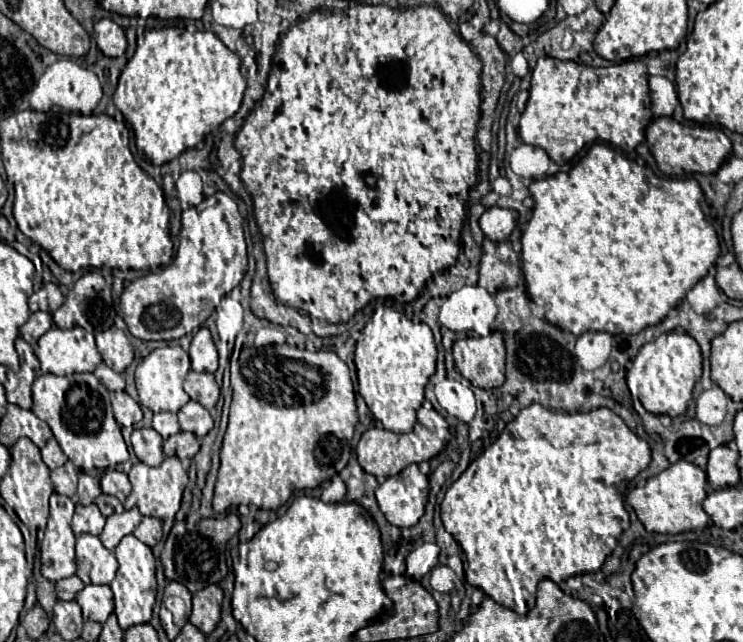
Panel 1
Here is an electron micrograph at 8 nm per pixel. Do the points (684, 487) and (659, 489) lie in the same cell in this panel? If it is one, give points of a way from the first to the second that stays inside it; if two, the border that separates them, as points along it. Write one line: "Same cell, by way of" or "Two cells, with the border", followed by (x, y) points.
Same cell, by way of (672, 488)

